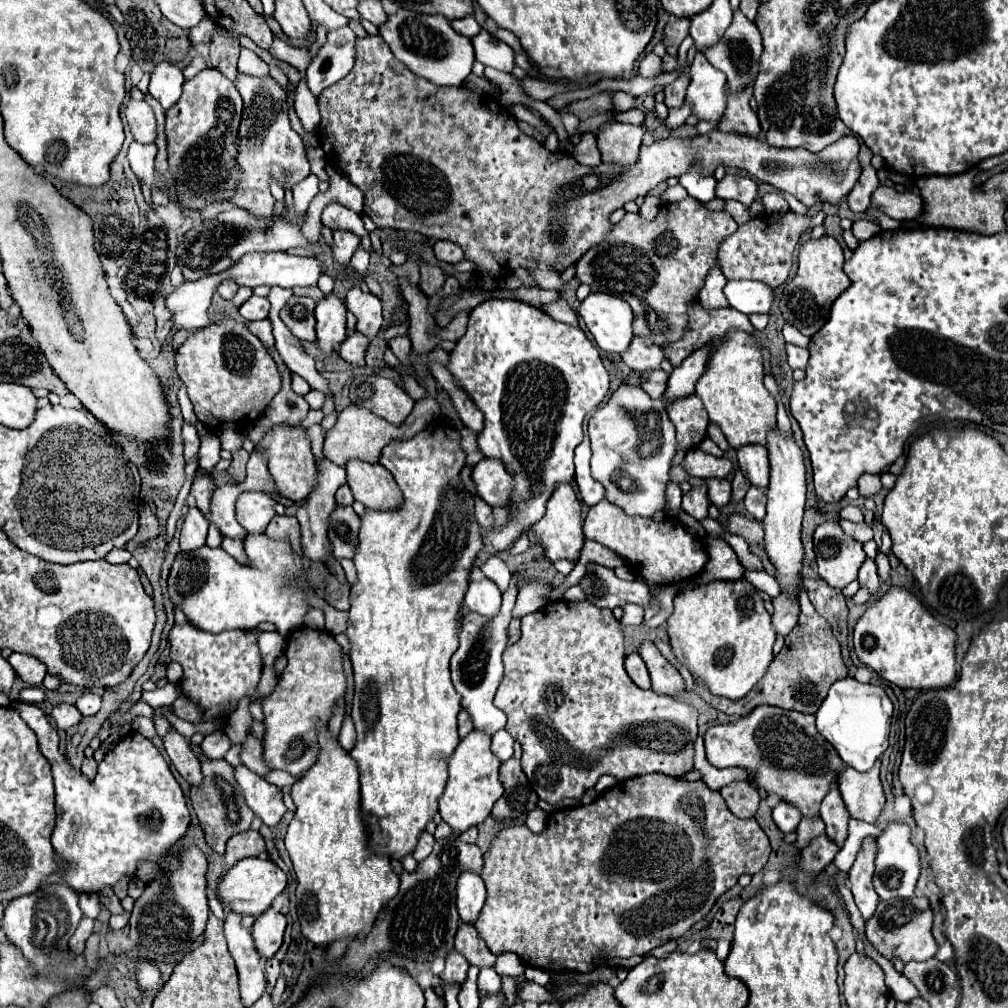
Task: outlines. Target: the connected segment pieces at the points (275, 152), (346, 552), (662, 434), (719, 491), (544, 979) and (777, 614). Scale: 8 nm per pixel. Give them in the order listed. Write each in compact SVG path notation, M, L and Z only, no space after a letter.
M240 73L236 89L244 99L244 115L240 123L240 153L236 157L242 167L242 179L238 191L230 199L234 205L250 211L252 215L270 217L274 209L274 197L268 189L268 177L276 177L282 187L292 187L300 179L310 175L310 163L304 153L300 135L290 127L286 91L270 75L254 77Z
M340 507L330 515L328 525L328 539L334 545L334 557L336 559L352 559L356 545L358 545L358 529L360 529L360 517L352 507Z
M620 385L608 403L600 405L588 421L588 435L592 441L592 477L600 481L606 489L606 499L622 507L628 515L652 517L656 511L664 509L664 491L670 481L668 471L672 457L676 455L676 437L674 427L668 419L662 399L650 399L642 387Z
M708 479L708 497L710 501L722 509L732 499L732 485L728 479Z
M526 967L526 981L534 981L534 983L550 983L550 975L544 969L538 967Z
M780 593L778 597L772 599L772 605L774 605L774 613L772 613L771 621L774 623L774 629L780 635L788 635L796 626L796 611L794 609L798 609L798 613L800 613L798 603L788 599L784 593Z

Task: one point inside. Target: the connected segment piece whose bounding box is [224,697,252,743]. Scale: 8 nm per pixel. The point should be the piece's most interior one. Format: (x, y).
(239, 722)

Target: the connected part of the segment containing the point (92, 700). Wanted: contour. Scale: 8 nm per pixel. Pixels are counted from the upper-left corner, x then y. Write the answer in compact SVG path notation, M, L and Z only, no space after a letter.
M86 691L78 701L76 707L82 711L82 715L96 715L102 707L102 697L94 691Z

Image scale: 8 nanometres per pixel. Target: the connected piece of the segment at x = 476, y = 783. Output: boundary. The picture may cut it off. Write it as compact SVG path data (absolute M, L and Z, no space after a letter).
M470 731L460 745L456 747L454 755L448 759L448 781L446 789L440 797L440 815L442 819L458 833L466 831L472 825L482 823L490 811L496 799L504 793L504 787L500 783L500 759L492 755L492 737L484 735L484 731Z

